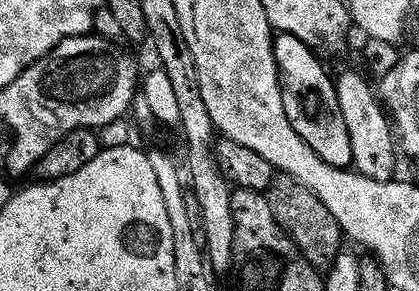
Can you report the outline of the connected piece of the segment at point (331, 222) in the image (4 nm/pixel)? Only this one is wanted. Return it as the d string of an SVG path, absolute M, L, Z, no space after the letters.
M277 173L272 183L268 185L266 197L270 204L270 212L274 212L274 221L279 224L294 240L297 250L304 253L304 258L314 267L328 268L337 254L341 252L342 235L338 220L330 216L330 208L310 192L298 180L288 174Z

